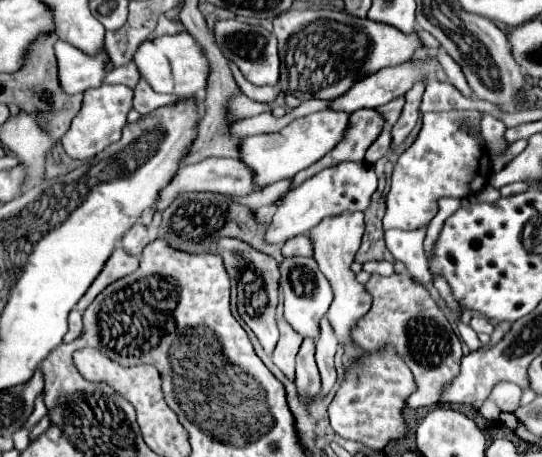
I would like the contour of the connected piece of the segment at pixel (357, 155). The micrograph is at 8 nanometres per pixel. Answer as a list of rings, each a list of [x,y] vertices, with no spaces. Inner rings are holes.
[[[357,109],[349,117],[349,131],[345,131],[345,139],[341,139],[341,143],[333,151],[321,157],[321,161],[315,161],[307,169],[299,171],[293,177],[293,187],[301,185],[305,179],[309,179],[325,167],[337,165],[341,161],[361,161],[365,157],[367,147],[379,137],[381,129],[383,117],[375,109]]]

